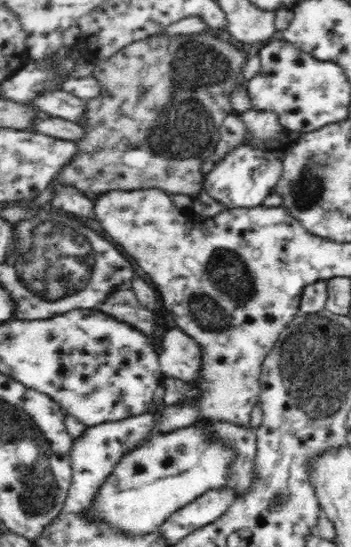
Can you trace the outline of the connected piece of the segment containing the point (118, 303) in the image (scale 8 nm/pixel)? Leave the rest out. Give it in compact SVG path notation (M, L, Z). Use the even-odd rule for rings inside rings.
M120 284L116 290L106 297L96 308L109 316L131 325L146 336L150 337L152 344L158 344L158 337L154 338L154 329L157 324L152 311L144 308L131 290L129 284Z

